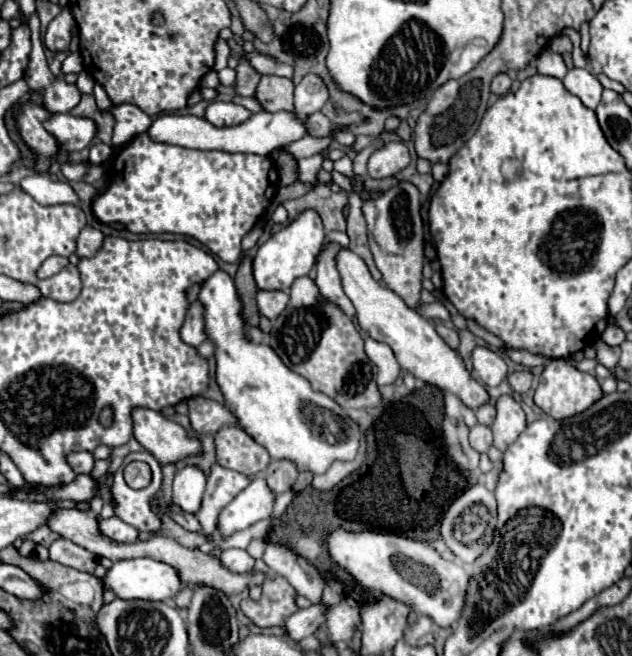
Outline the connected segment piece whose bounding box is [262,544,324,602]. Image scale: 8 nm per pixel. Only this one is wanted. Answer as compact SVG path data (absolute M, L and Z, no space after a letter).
M266 544L266 552L264 552L262 560L266 562L270 572L284 576L298 594L306 596L310 602L320 600L324 580L306 558L298 556L296 552L292 552L286 546Z

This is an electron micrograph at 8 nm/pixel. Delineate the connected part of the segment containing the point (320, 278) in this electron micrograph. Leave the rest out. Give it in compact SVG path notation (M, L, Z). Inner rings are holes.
M330 242L324 246L320 258L318 258L318 276L316 276L316 286L320 288L322 298L328 298L330 302L334 302L340 306L344 313L354 319L355 308L350 299L344 294L342 290L342 282L340 282L340 274L336 268L336 256L342 250L342 246L338 242Z

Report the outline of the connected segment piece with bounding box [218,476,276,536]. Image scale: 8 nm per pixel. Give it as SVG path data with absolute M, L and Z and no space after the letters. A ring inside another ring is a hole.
M262 476L250 480L250 484L220 512L218 530L224 536L230 536L238 530L248 528L250 524L264 520L272 514L276 502L274 490Z

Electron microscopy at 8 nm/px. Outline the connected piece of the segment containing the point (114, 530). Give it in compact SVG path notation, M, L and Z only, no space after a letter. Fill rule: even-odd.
M118 516L108 518L108 520L102 520L100 522L100 530L108 538L112 538L116 542L136 542L138 540L138 530L132 528L132 526L128 526L126 522L122 522Z

